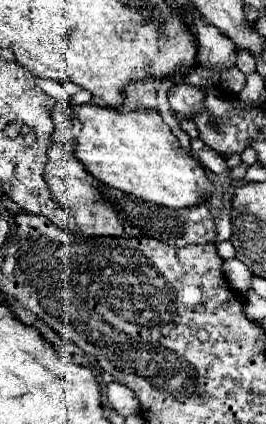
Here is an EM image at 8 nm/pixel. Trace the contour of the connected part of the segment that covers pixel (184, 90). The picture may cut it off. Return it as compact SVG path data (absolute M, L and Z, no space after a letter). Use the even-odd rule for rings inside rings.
M179 82L169 90L169 104L181 118L191 120L197 110L189 110L189 104L205 104L205 90Z

